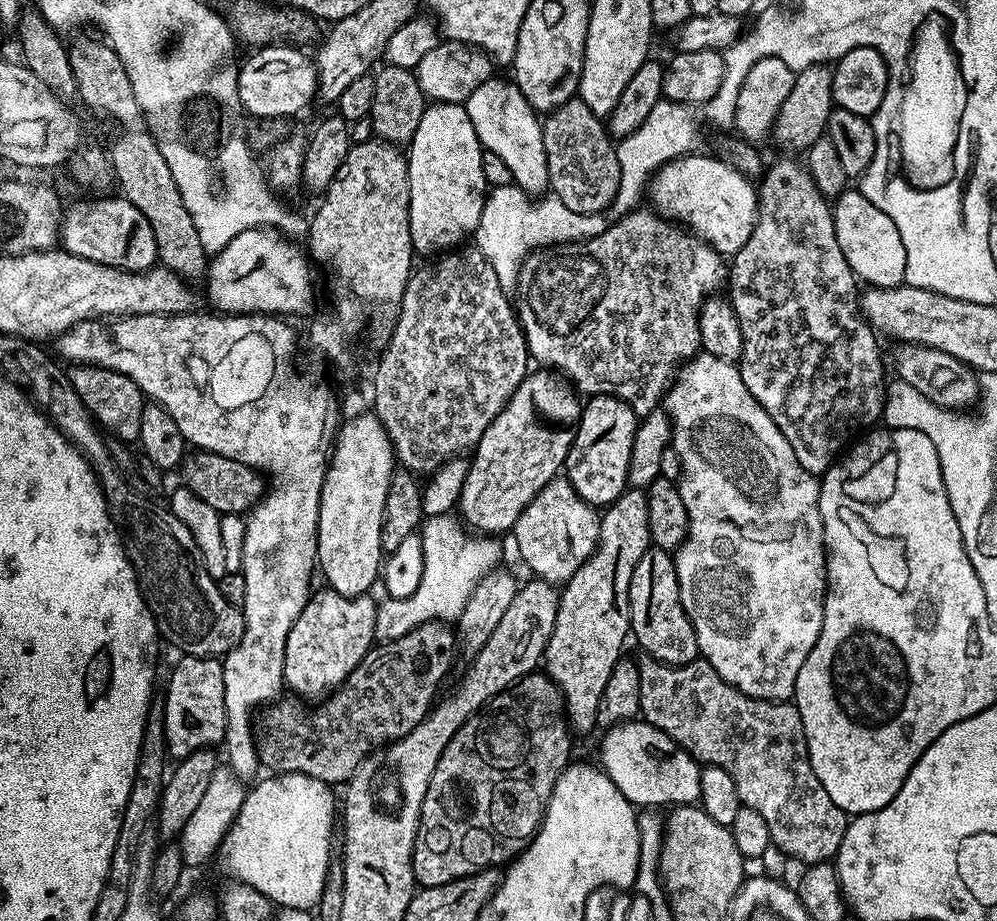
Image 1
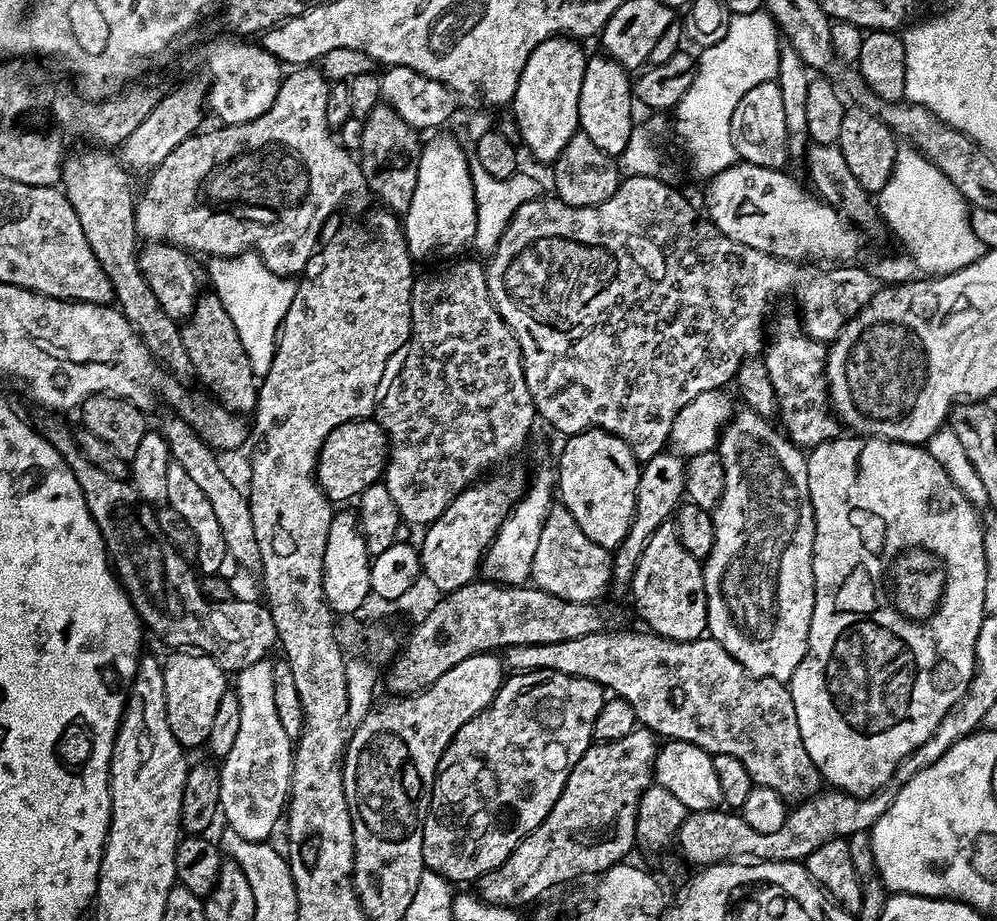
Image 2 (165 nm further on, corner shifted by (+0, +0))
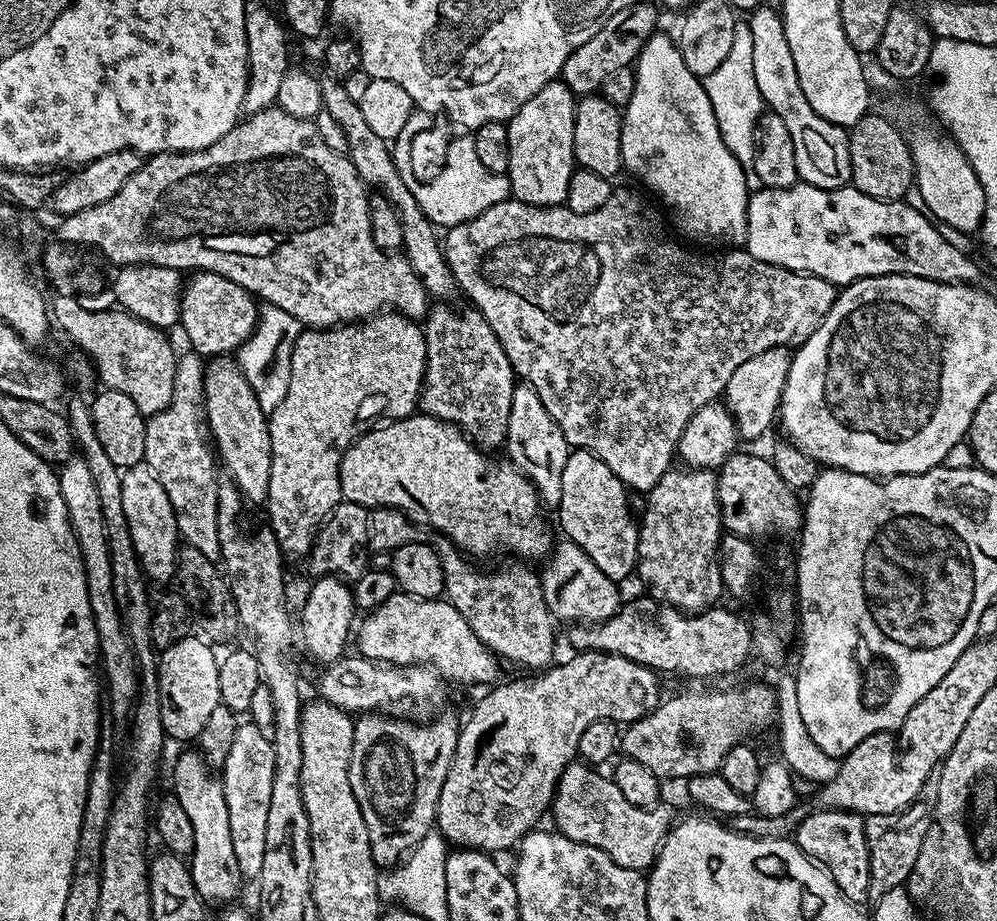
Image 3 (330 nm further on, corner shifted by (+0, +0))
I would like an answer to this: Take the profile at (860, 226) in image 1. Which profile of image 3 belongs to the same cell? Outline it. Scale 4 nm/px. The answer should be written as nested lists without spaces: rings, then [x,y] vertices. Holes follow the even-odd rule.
[[[761,4],[749,13],[747,26],[753,39],[754,82],[758,82],[758,94],[764,99],[767,111],[778,114],[786,130],[790,130],[797,177],[819,188],[851,185],[848,132],[834,122],[826,122],[822,114],[814,114],[814,106],[810,106],[798,83],[798,70],[794,70],[794,56],[786,39],[783,17],[775,7]]]

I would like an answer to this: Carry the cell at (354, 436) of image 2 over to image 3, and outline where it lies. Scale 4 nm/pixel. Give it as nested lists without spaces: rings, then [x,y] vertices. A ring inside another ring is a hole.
[[[413,414],[407,416],[404,420],[392,420],[391,422],[381,423],[379,426],[369,427],[367,432],[362,433],[362,435],[353,440],[352,445],[344,450],[344,457],[340,463],[340,491],[344,500],[360,504],[363,508],[369,510],[373,508],[396,508],[400,512],[405,512],[409,520],[413,520],[418,525],[429,530],[437,528],[435,531],[439,535],[451,540],[460,549],[461,553],[467,554],[469,557],[492,556],[495,552],[500,552],[505,548],[506,551],[513,552],[516,555],[513,557],[519,558],[524,562],[533,562],[532,560],[547,561],[552,555],[554,539],[552,540],[552,532],[548,529],[548,524],[544,521],[543,514],[540,513],[540,508],[542,509],[540,495],[537,494],[535,486],[525,478],[524,474],[512,465],[511,460],[507,458],[495,460],[492,456],[495,455],[477,448],[458,426],[433,416]]]

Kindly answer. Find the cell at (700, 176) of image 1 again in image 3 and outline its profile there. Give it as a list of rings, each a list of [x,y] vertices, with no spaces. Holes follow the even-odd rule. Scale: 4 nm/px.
[[[797,182],[789,188],[757,189],[748,198],[746,251],[762,262],[806,272],[837,286],[867,276],[917,276],[943,284],[979,281],[979,266],[908,202],[875,200],[851,186],[819,188]]]

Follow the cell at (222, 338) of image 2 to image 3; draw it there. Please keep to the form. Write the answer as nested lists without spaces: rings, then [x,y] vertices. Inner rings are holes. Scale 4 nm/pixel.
[[[231,355],[213,356],[204,366],[204,418],[207,431],[210,433],[211,443],[214,445],[215,455],[226,471],[227,479],[233,480],[238,490],[244,495],[245,501],[263,505],[268,499],[270,484],[270,462],[272,461],[272,447],[270,446],[270,430],[268,429],[267,413],[255,398],[254,390],[243,376],[237,361]]]

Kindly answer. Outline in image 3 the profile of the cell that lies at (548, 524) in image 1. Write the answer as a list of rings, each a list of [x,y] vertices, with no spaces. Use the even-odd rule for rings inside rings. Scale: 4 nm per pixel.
[[[567,538],[561,539],[553,547],[552,555],[547,561],[548,569],[540,576],[540,585],[546,598],[546,606],[557,621],[587,622],[599,624],[601,620],[609,620],[620,608],[622,597],[617,581],[606,578],[594,562],[590,562],[587,554]]]

